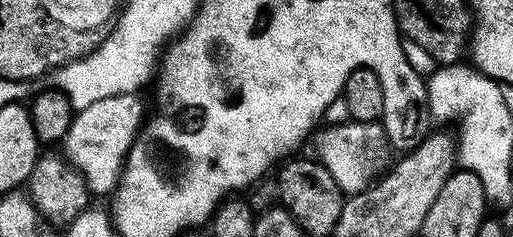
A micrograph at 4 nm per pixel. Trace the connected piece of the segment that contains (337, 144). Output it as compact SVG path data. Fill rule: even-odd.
M345 122L333 124L321 127L315 136L315 159L326 166L326 170L330 172L334 182L338 182L340 191L345 194L365 192L366 189L372 187L377 177L389 167L390 136L383 123L357 124Z

